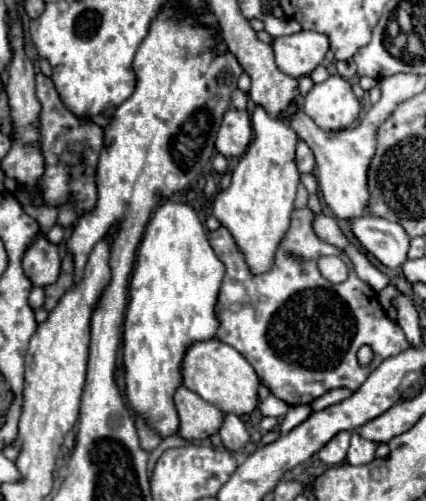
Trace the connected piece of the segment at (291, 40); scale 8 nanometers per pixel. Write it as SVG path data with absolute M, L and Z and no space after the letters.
M300 31L274 39L272 49L280 71L298 79L310 75L322 63L330 49L330 39L316 31Z

